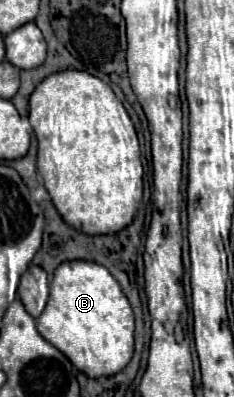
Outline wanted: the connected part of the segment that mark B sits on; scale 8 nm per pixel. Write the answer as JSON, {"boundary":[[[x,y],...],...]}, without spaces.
{"boundary":[[[66,261],[54,271],[50,297],[36,327],[88,377],[110,377],[122,371],[134,353],[134,315],[110,271],[90,261]]]}

